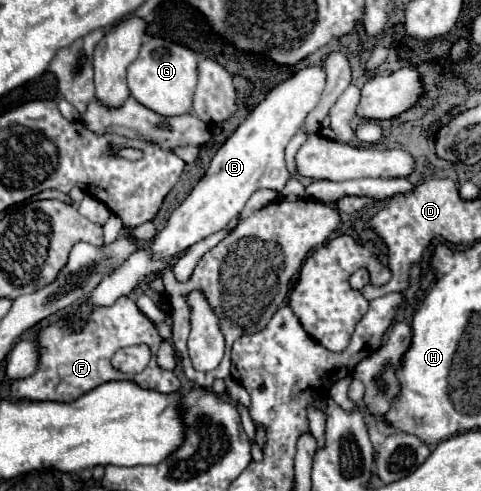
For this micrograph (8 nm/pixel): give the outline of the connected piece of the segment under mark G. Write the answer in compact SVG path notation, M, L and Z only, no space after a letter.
M146 38L138 58L128 66L128 86L132 98L160 116L180 116L192 110L192 98L198 82L198 56L180 44Z

